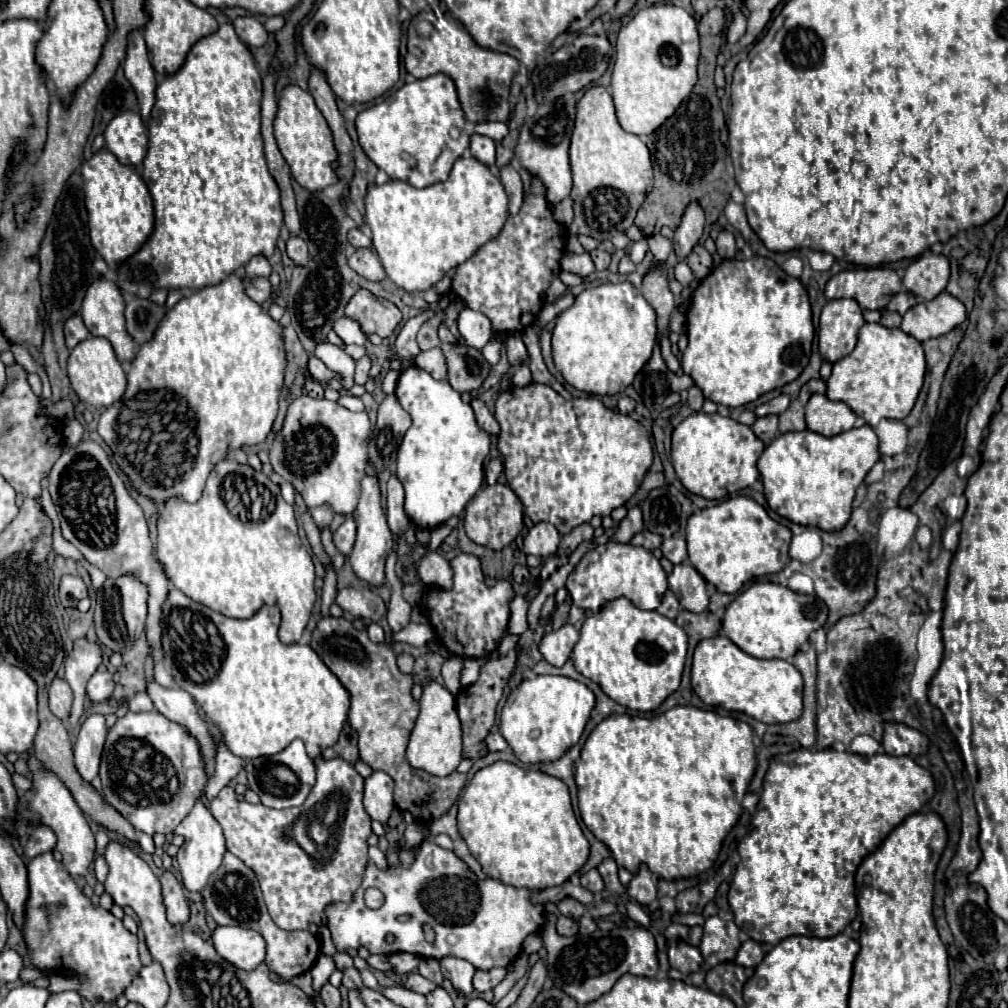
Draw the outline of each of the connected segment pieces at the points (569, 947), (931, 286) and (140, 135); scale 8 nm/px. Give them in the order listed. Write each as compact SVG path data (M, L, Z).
M547 913L547 923L541 927L541 937L547 949L547 971L553 977L555 987L571 995L579 1005L597 1001L609 993L615 981L625 975L657 977L657 947L655 939L647 929L641 927L619 927L615 931L595 931L593 937L563 937L555 931L555 915Z
M923 253L917 257L903 275L903 287L907 293L931 301L935 299L949 281L949 261L943 255Z
M119 113L105 129L105 145L123 165L139 167L147 153L147 127L139 113Z

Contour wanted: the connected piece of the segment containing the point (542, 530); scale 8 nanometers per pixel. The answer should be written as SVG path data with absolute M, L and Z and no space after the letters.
M537 523L523 541L523 551L537 557L551 557L559 547L559 531L551 523Z

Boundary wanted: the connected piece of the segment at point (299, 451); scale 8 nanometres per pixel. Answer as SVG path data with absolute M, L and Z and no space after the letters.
M303 395L289 405L285 425L269 451L269 461L275 473L303 495L307 507L329 503L339 515L345 515L355 511L359 501L359 481L367 467L369 435L371 423L365 411L355 413L337 401Z

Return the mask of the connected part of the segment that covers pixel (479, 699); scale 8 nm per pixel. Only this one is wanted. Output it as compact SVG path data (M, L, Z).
M507 635L497 649L497 657L489 657L481 665L479 679L469 687L461 687L461 691L457 693L457 715L463 725L463 757L465 759L477 761L487 755L485 737L489 735L489 729L495 723L495 709L497 709L499 699L503 697L503 689L507 681L511 679L511 675L515 673L517 649L519 649L519 635Z

